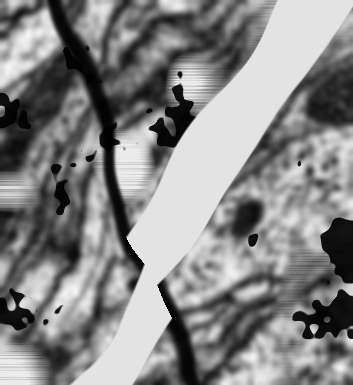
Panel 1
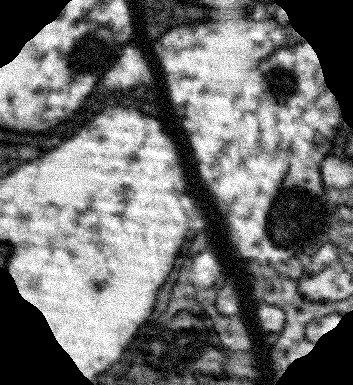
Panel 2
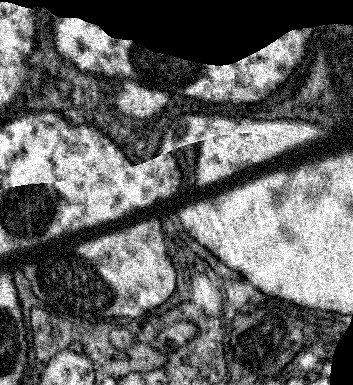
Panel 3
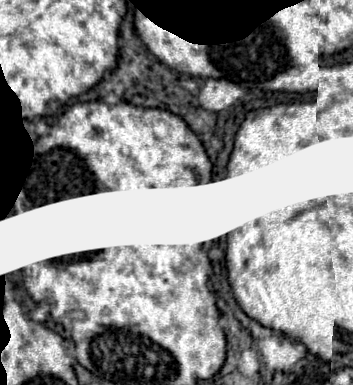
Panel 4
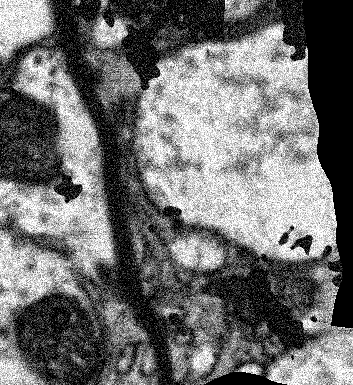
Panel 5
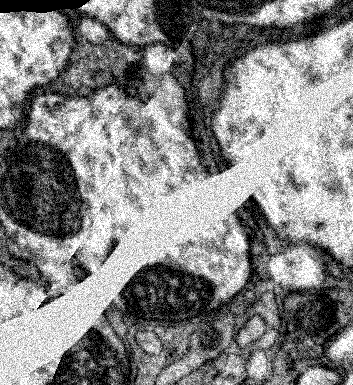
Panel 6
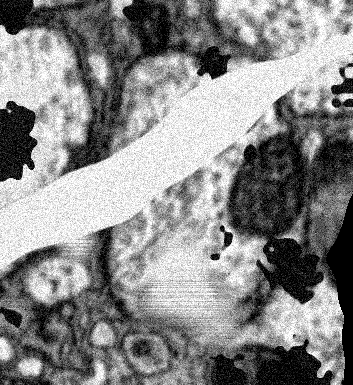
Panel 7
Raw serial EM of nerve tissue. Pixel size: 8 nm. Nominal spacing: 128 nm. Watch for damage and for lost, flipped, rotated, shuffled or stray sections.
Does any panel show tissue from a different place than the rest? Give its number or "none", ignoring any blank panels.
1

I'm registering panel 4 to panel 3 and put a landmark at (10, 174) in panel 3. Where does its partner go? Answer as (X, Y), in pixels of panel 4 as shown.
(78, 151)

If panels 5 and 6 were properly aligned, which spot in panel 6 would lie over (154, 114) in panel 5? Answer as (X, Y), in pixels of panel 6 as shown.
(224, 108)

